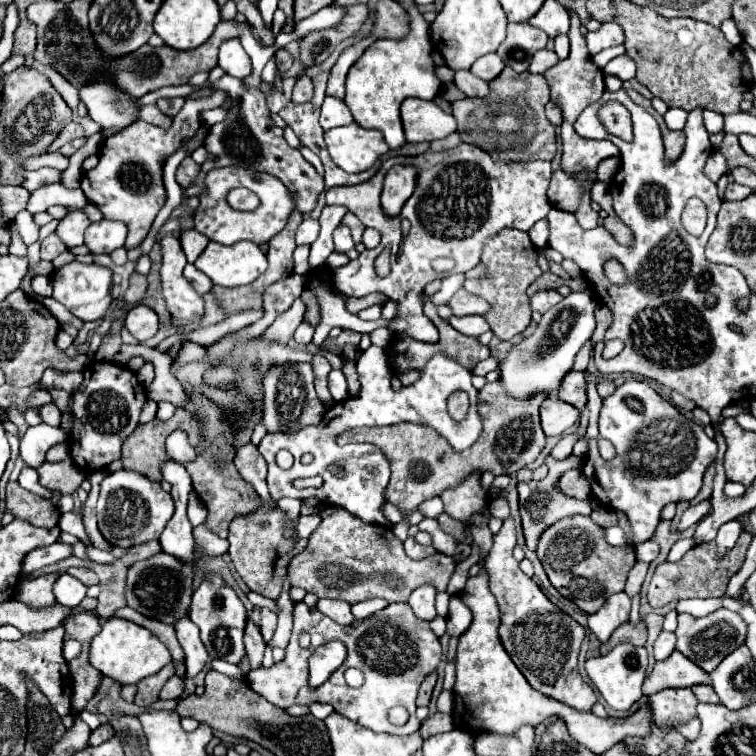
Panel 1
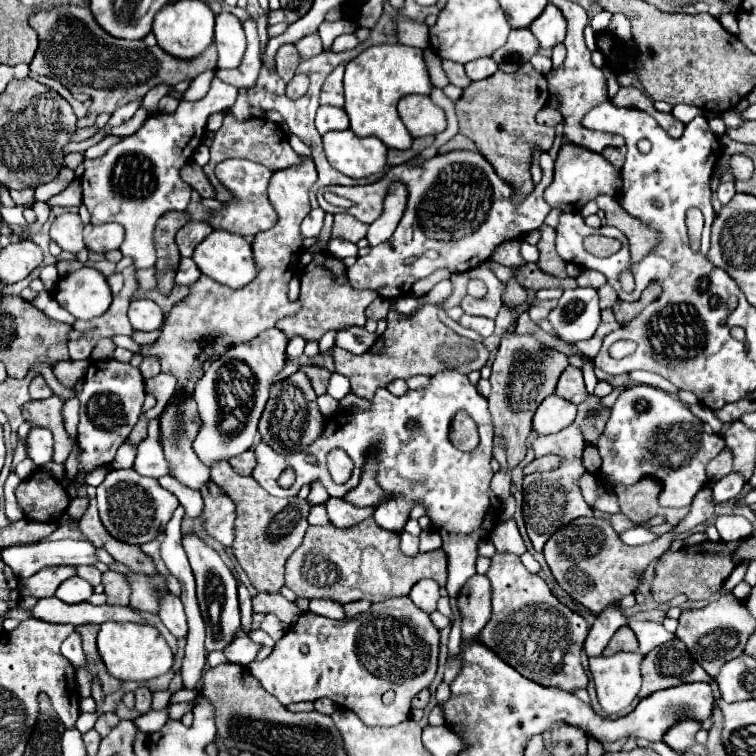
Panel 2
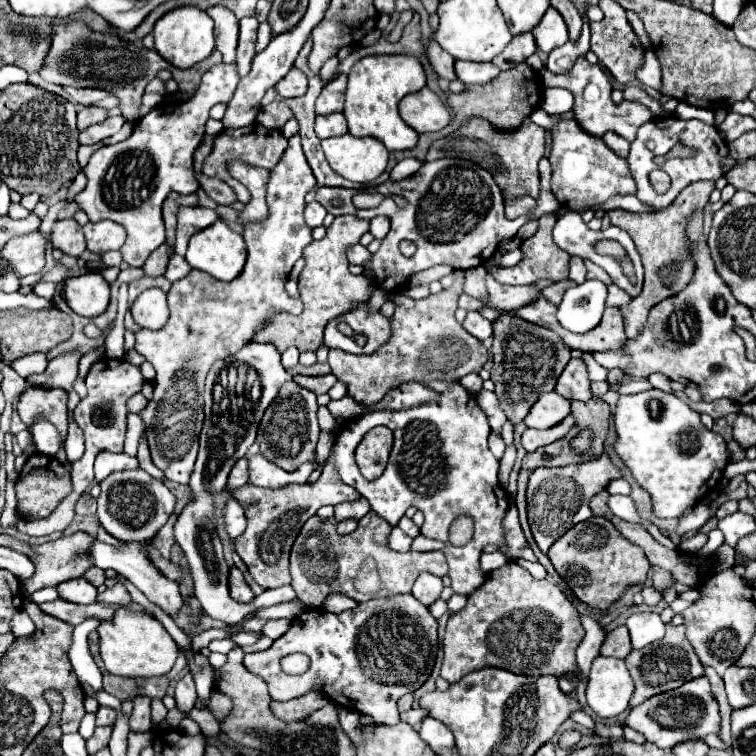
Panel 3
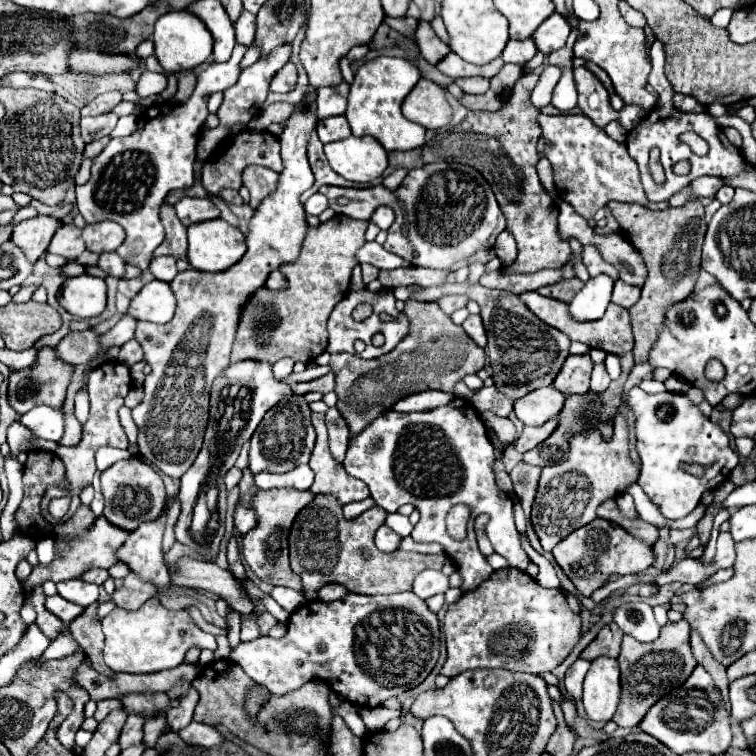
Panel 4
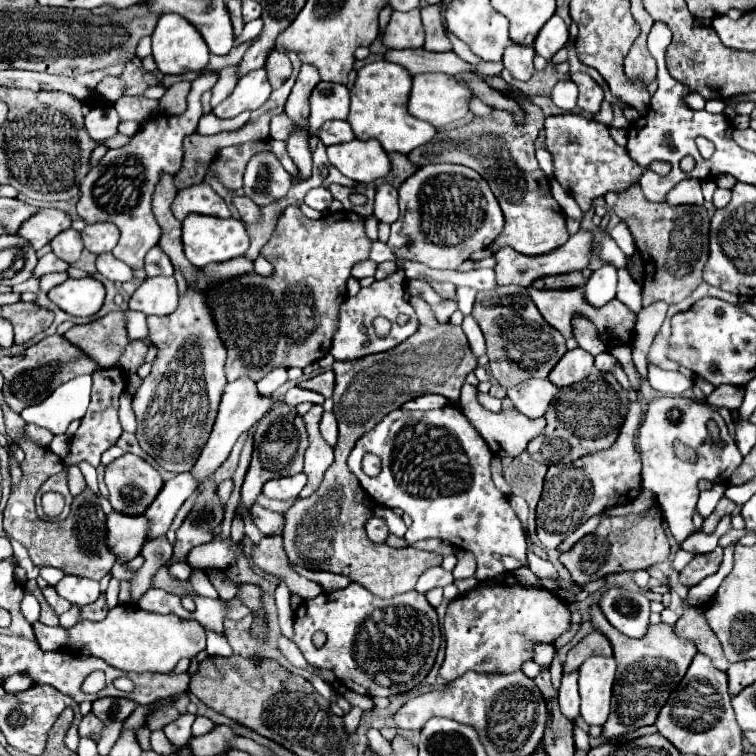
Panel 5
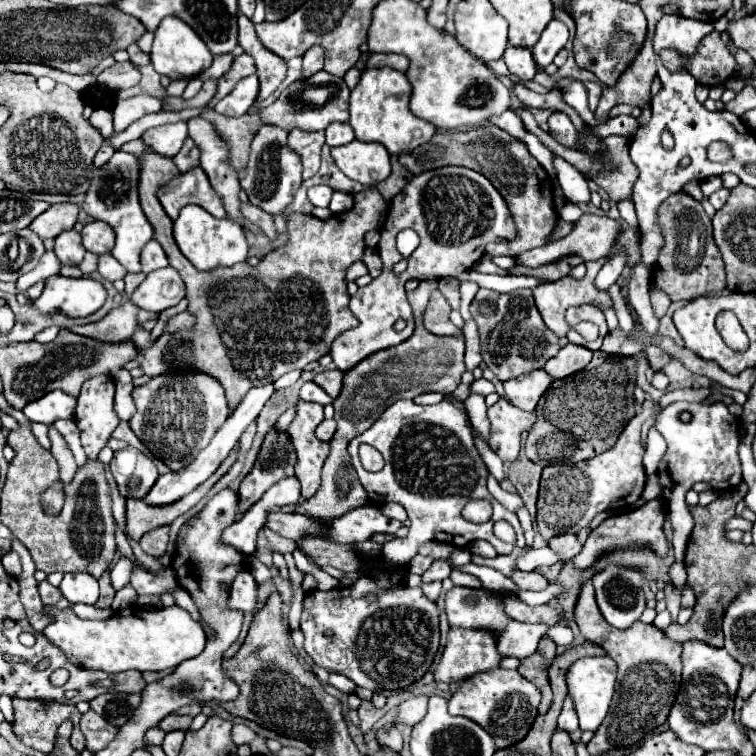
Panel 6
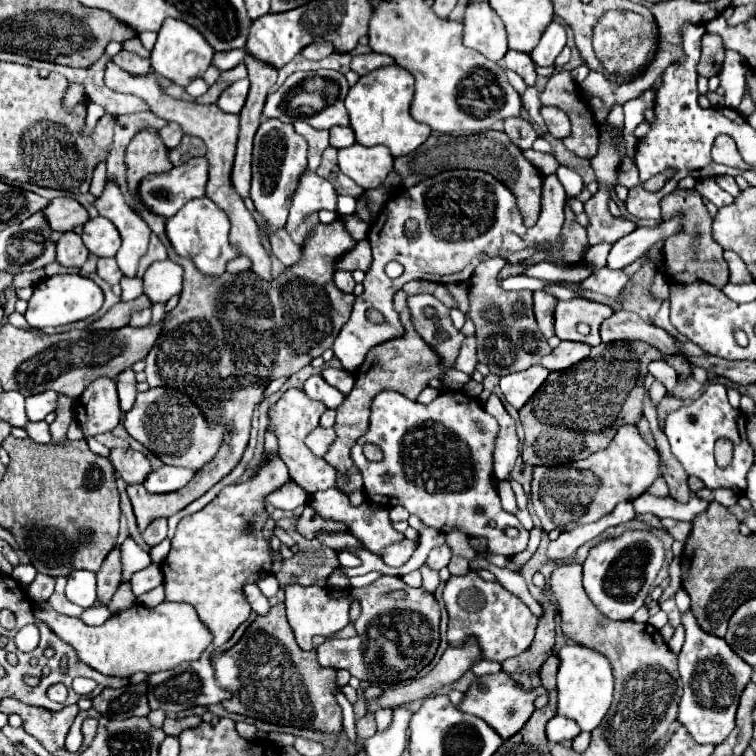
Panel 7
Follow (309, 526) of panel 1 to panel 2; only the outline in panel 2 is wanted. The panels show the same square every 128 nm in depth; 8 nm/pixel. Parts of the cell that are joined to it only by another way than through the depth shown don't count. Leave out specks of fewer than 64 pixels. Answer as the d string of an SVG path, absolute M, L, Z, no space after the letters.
M320 504L320 506L314 506L314 508L310 510L310 516L308 516L308 524L312 524L312 526L328 524L328 514L324 512L324 504Z

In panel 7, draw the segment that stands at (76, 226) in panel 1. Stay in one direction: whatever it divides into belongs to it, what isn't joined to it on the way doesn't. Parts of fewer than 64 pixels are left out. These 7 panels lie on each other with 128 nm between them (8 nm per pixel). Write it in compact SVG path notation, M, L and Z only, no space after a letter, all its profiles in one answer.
M64 232L56 242L56 260L62 266L80 268L88 258L88 248L82 244L82 238L76 232Z

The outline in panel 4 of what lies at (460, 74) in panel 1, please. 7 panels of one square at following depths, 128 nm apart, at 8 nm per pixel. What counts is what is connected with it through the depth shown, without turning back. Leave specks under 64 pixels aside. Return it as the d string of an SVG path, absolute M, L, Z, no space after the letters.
M420 22L418 30L416 30L416 44L420 48L420 54L422 58L430 64L430 66L436 66L448 52L448 44L444 44L432 30L430 22Z

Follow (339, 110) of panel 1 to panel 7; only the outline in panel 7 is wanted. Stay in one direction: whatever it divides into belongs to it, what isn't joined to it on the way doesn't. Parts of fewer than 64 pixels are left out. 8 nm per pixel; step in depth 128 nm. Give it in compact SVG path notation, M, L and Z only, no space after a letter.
M332 126L330 128L330 146L334 148L348 148L352 146L354 140L354 130L352 128L344 128L344 126Z

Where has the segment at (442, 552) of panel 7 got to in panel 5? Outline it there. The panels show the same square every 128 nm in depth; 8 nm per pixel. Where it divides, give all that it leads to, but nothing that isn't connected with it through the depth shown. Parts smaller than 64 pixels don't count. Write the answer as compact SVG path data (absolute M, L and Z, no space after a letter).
M436 566L436 568L428 568L420 578L418 578L418 584L416 584L416 592L422 592L426 594L428 590L432 588L438 588L438 586L446 586L446 584L452 584L454 578L452 578L452 572L446 572L444 568Z

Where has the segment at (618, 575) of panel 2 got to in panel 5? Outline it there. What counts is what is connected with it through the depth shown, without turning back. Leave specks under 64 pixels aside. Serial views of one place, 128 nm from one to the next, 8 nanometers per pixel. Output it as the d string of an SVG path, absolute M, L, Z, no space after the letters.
M652 508L648 516L644 516L644 520L636 520L636 516L620 516L620 518L604 516L592 534L586 534L570 550L560 552L560 562L572 574L572 580L576 584L586 586L588 582L604 578L614 572L646 570L652 564L664 562L668 554L670 554L668 538L664 534L656 510Z

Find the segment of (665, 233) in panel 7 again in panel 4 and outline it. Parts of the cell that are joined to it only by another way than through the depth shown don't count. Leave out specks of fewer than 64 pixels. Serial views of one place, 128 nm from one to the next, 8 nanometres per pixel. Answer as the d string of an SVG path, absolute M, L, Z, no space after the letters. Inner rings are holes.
M606 274L590 278L582 286L582 290L570 300L570 304L568 304L570 318L576 322L600 320L606 312L606 306L610 304L612 284L614 284L612 278ZM672 376L668 382L664 382L666 384L666 388L670 390L670 392L678 392L678 394L686 394L688 390L690 390L690 384L686 382L686 380L680 380L680 378L676 378L676 376Z

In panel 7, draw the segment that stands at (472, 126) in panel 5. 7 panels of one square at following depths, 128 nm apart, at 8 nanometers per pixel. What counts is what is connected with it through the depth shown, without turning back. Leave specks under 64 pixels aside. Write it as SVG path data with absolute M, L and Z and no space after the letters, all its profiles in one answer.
M484 130L470 136L452 136L452 134L432 134L420 148L414 152L394 158L394 170L400 174L406 188L422 180L432 170L450 170L450 168L472 168L472 170L484 170L492 174L496 180L500 180L510 192L516 196L516 206L522 214L522 220L526 226L534 226L540 216L540 200L542 200L542 172L532 166L522 156L522 150L510 142L510 138L504 132L498 130Z

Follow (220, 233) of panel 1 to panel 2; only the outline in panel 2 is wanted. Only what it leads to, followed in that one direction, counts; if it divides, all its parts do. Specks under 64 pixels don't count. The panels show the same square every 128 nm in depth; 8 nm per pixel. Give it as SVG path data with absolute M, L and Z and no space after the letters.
M224 160L216 166L214 174L222 182L222 186L228 188L234 196L234 200L226 202L222 210L212 212L206 218L206 222L214 230L226 230L230 234L254 238L258 232L270 230L278 222L278 214L268 202L268 184L270 184L270 178L272 178L272 170L268 170L262 164L250 162L250 160Z

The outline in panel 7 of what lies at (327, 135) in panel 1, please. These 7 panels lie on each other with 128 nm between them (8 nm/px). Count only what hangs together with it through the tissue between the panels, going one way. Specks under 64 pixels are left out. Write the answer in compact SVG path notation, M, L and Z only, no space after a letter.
M348 146L338 150L338 166L364 190L378 188L392 170L392 154L384 146Z

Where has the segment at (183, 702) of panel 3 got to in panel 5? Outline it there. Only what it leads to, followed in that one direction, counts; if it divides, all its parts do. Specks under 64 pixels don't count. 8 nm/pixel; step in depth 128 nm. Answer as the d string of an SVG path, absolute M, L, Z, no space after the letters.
M180 714L172 724L166 724L164 726L164 732L166 732L166 736L170 738L172 744L182 746L192 736L190 726L192 726L194 718L196 718L194 714Z

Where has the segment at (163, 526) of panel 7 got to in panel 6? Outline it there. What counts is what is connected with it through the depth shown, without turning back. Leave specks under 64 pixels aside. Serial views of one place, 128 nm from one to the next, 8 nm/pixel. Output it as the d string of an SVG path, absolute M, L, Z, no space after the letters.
M168 526L164 528L154 528L152 532L148 532L142 540L140 546L146 554L160 558L162 554L166 554L166 546L168 546Z

